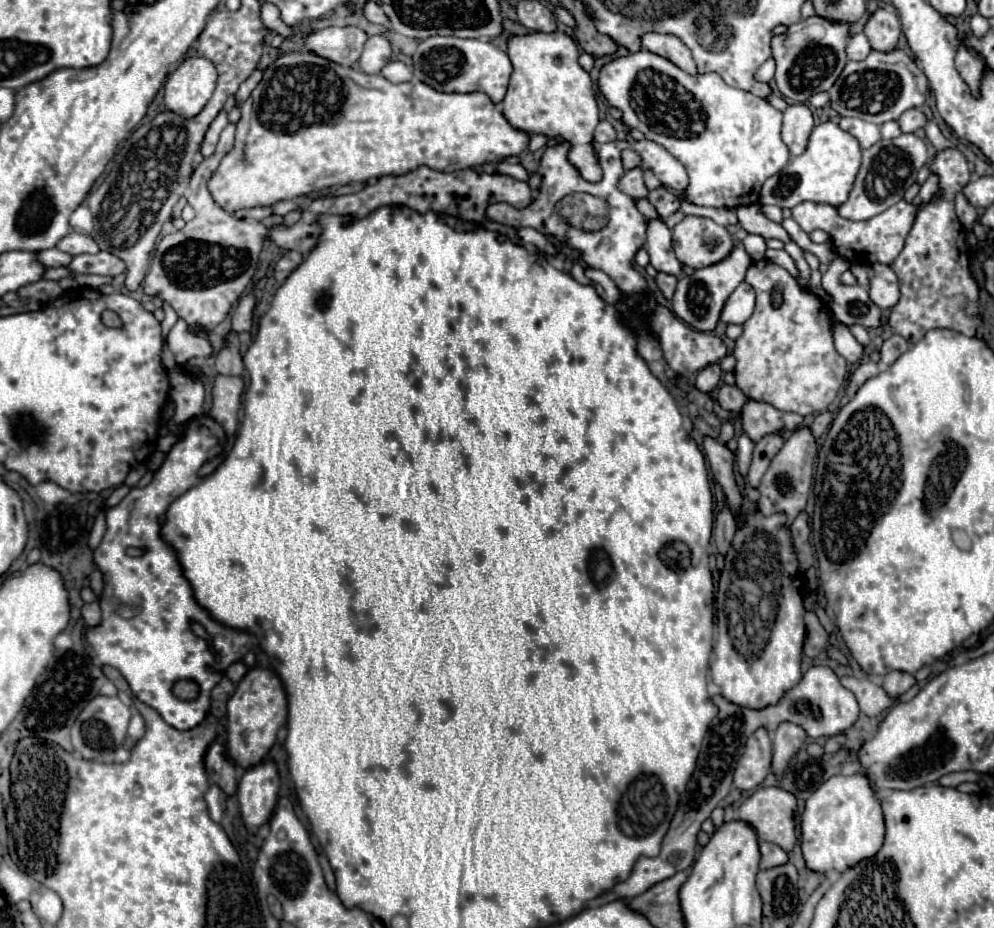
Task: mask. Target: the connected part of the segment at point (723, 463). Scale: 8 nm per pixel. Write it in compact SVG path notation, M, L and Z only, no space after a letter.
M709 436L703 438L703 448L705 448L705 454L707 454L707 460L709 460L709 466L711 466L715 480L721 484L735 518L739 518L739 512L741 512L739 506L741 506L743 498L741 498L741 492L739 492L739 486L735 480L735 456L733 456L733 452Z

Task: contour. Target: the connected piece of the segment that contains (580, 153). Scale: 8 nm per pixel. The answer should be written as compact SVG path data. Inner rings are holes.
M533 32L509 36L507 56L513 64L507 94L501 102L503 116L529 134L563 136L571 142L569 162L589 182L601 180L601 168L593 150L593 132L599 124L599 108L589 74L579 66L579 50L573 36L565 32Z

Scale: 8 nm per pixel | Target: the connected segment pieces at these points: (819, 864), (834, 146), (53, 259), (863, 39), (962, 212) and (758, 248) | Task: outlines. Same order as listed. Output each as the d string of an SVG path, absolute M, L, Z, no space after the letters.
M865 774L833 776L819 786L805 804L803 822L803 856L811 870L847 870L863 858L871 858L879 852L885 838L885 822L881 802Z
M823 122L813 128L807 150L801 156L791 158L779 174L771 176L763 184L759 194L759 204L793 208L809 200L809 202L841 206L851 192L859 166L861 166L861 148L857 138L841 130L835 122Z
M49 248L49 250L43 250L43 252L37 254L37 260L39 260L41 264L45 264L47 268L51 268L51 266L69 266L71 258L73 258L71 254L61 252L61 250L57 250L57 248Z
M863 32L853 34L847 44L847 60L863 60L863 58L867 58L869 50L871 50L871 44L869 44L867 36Z
M957 194L955 202L957 202L957 218L959 218L959 222L963 222L965 230L971 232L973 226L975 226L975 222L977 222L977 210L965 200L963 194Z
M747 234L743 240L743 246L751 256L751 260L761 260L765 256L765 240L757 234Z

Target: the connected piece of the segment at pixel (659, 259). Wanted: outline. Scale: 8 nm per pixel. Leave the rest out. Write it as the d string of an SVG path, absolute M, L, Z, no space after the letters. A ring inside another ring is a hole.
M653 218L647 220L647 240L645 248L651 256L651 264L657 272L667 272L667 274L681 274L681 262L677 260L671 244L671 230L667 228L663 218Z

